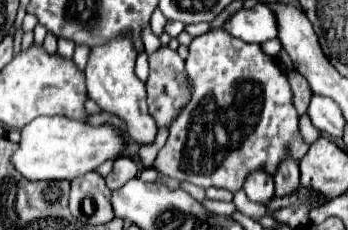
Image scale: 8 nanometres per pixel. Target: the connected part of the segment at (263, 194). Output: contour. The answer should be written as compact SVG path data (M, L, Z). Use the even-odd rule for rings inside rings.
M264 170L252 172L244 182L244 192L248 194L248 198L252 202L268 204L274 196L274 178L272 178L272 174L268 174Z

